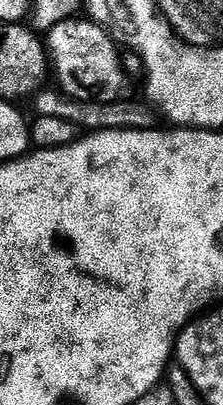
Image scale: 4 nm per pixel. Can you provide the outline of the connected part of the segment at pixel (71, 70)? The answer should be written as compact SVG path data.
M72 17L57 26L50 28L45 35L45 46L49 52L49 63L53 75L59 78L58 90L69 99L79 103L118 103L123 91L123 63L119 60L119 51L115 48L116 40L106 35L104 28L98 23L83 17Z

